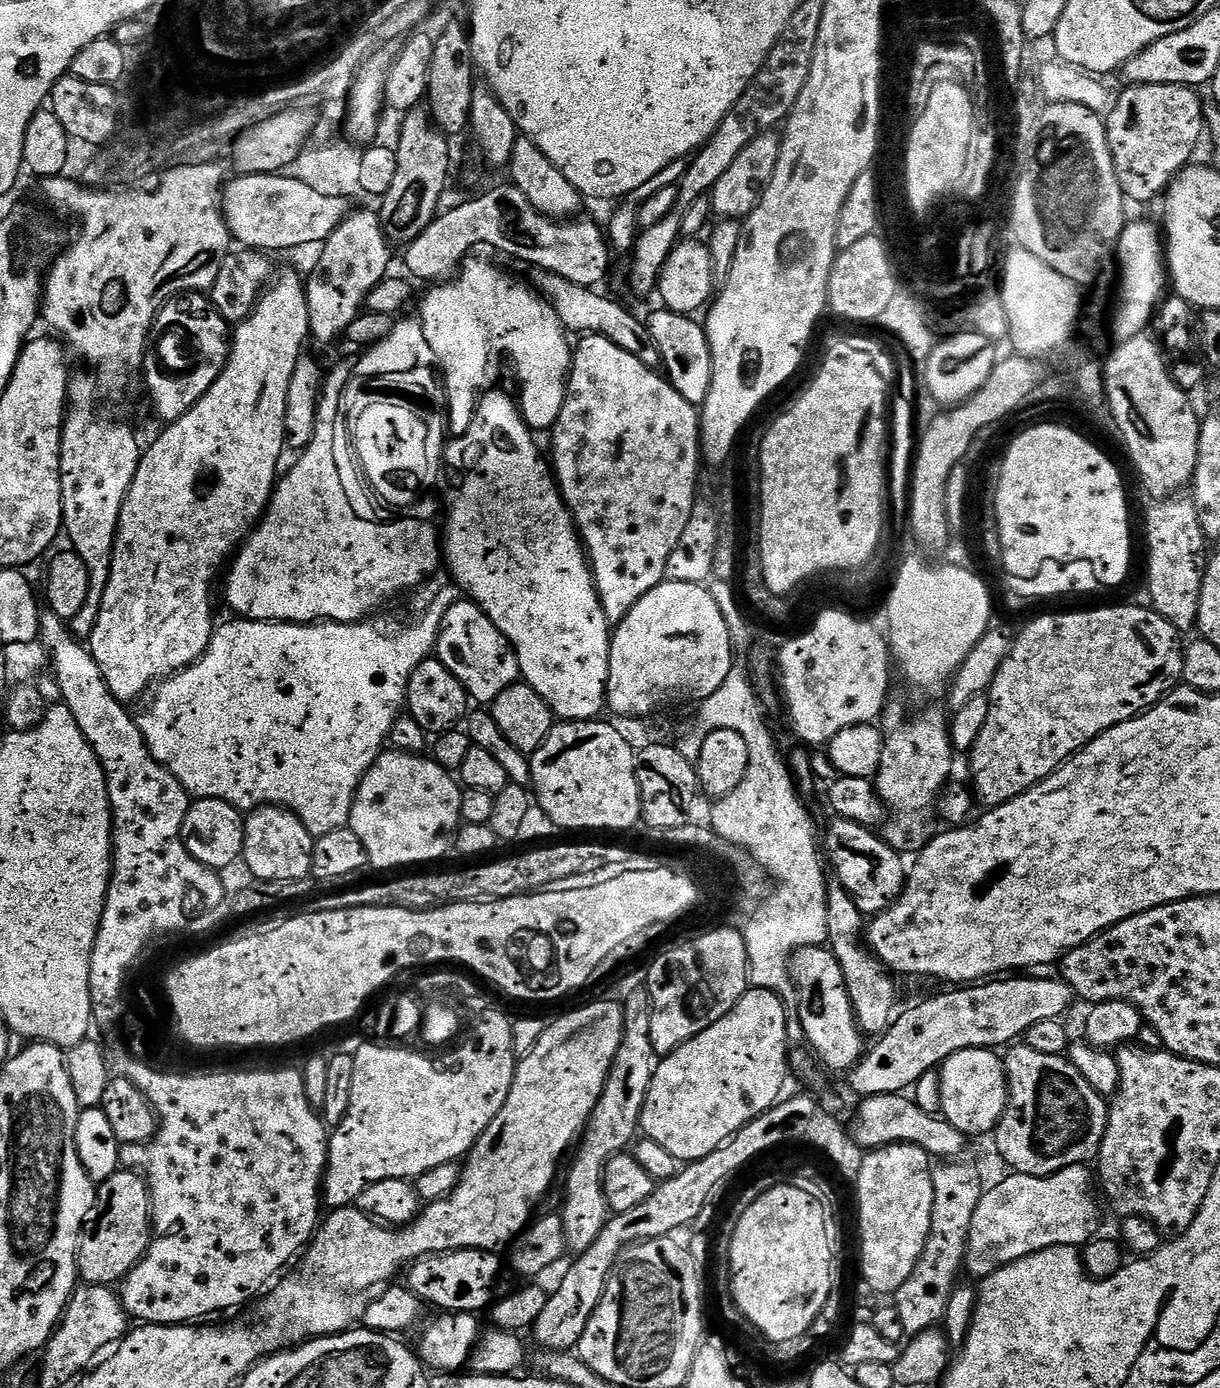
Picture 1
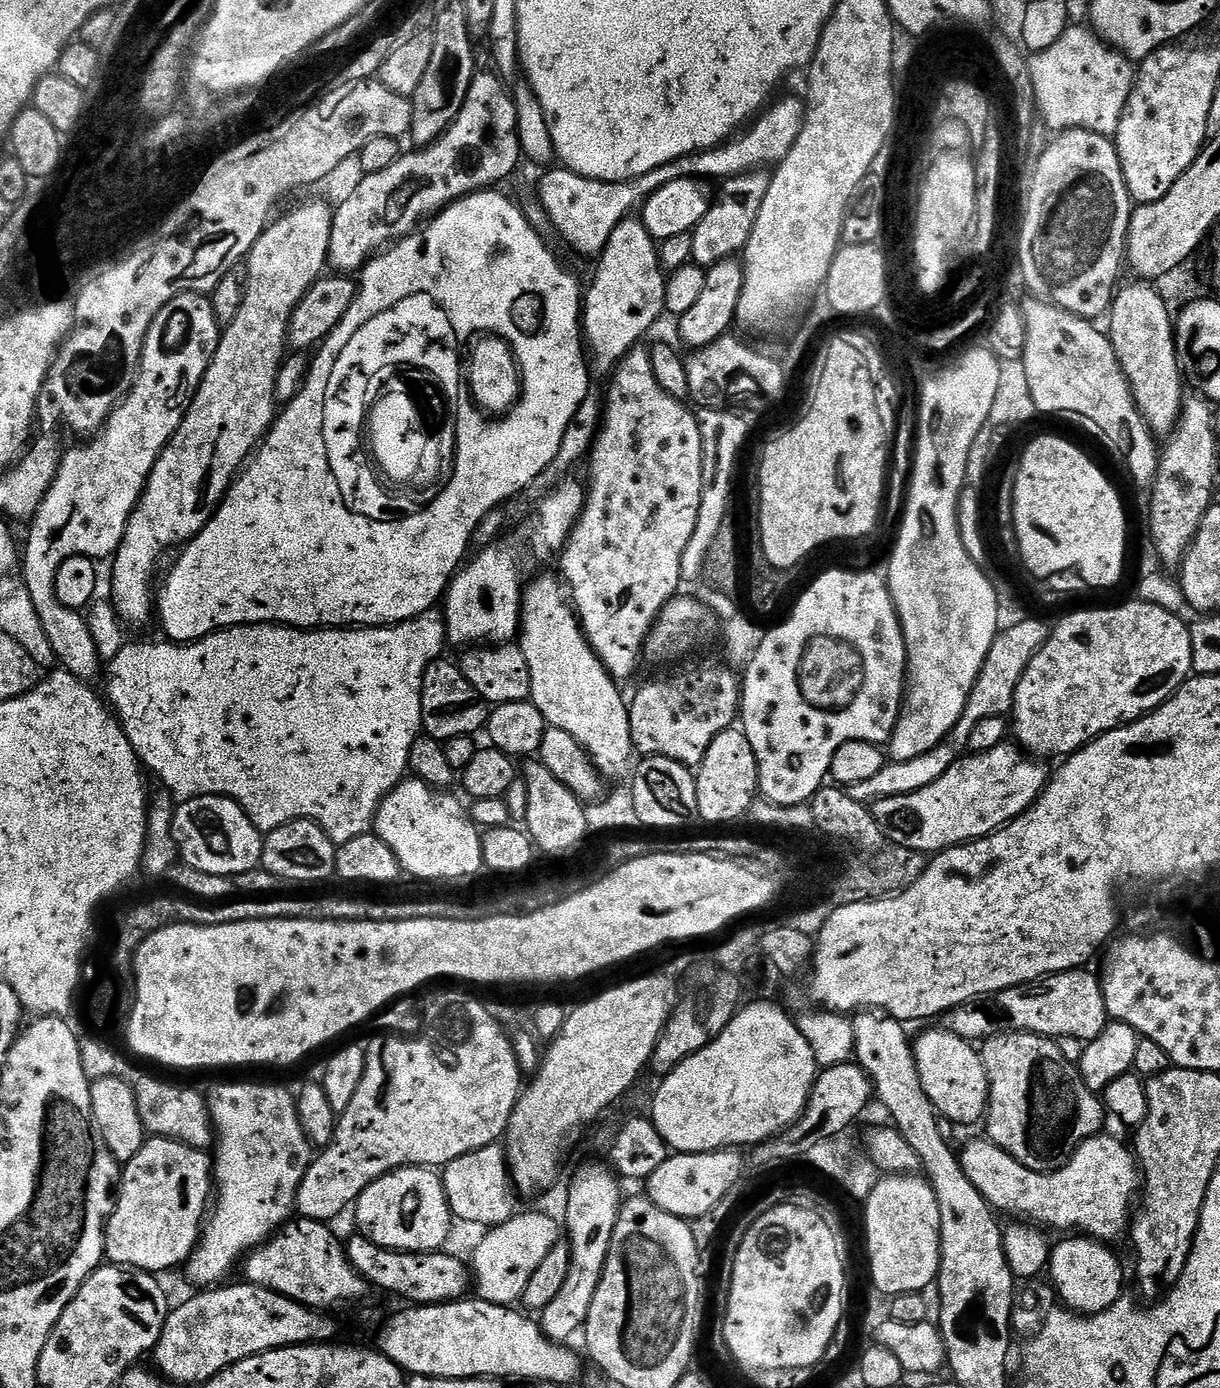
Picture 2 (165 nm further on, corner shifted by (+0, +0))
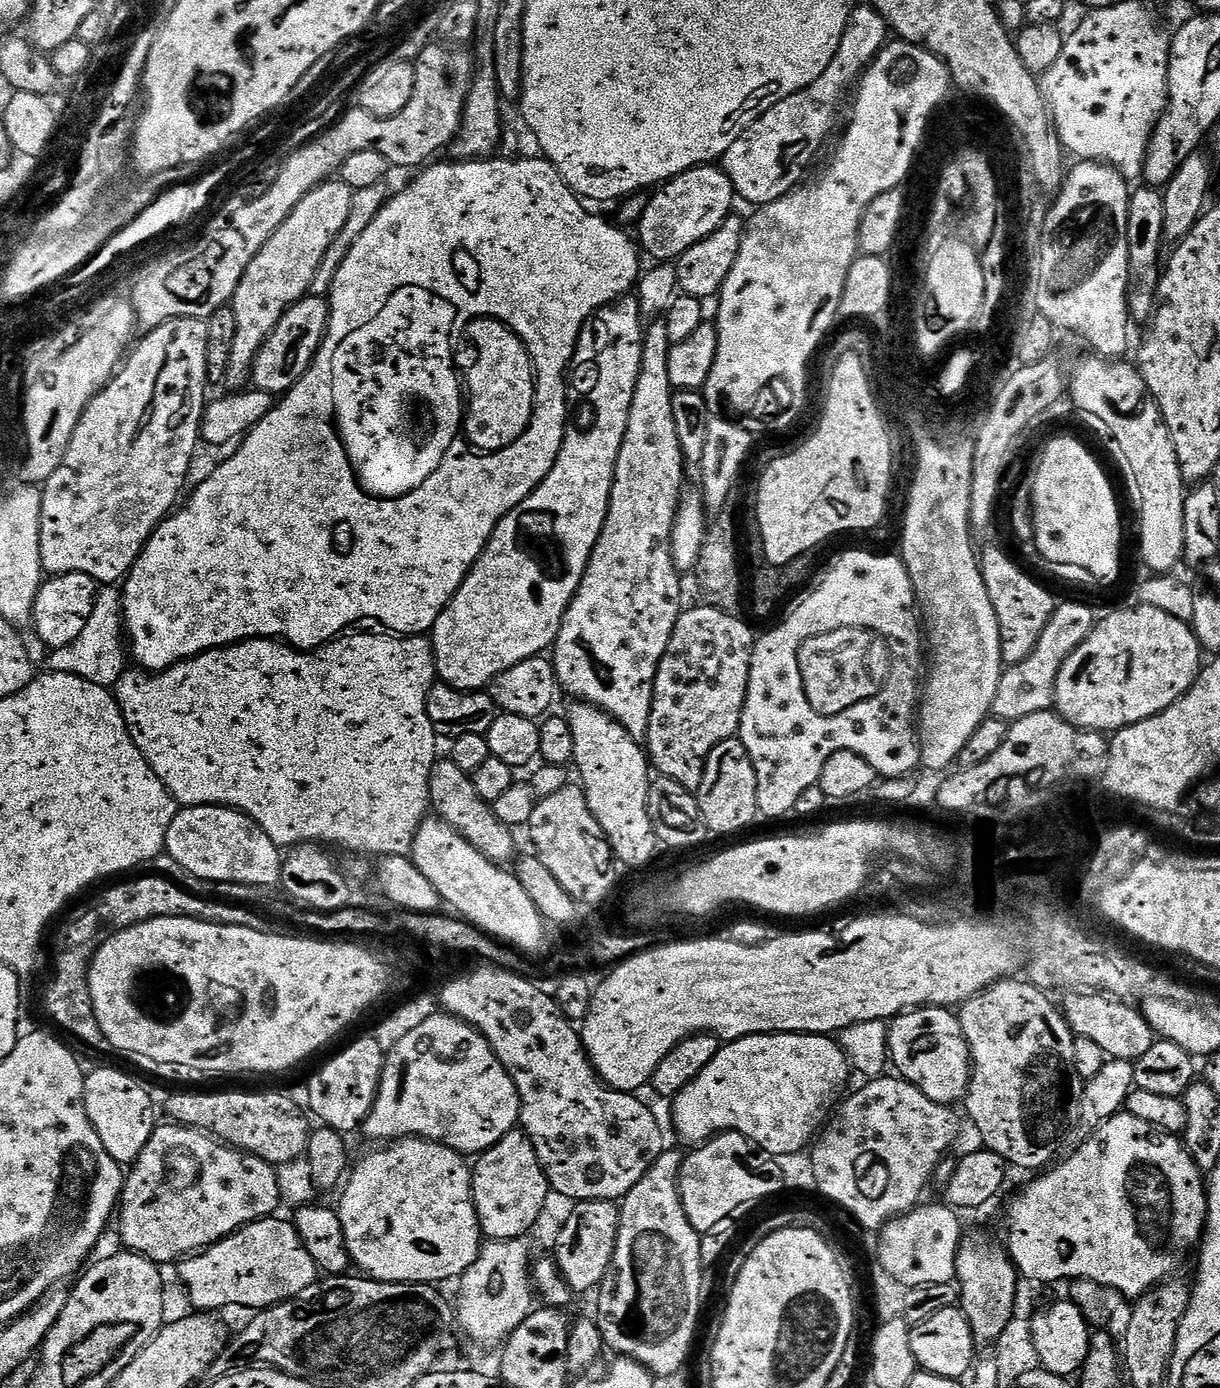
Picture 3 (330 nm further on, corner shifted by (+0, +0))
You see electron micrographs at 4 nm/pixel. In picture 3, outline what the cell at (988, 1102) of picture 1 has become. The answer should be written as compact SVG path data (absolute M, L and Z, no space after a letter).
M914 1008L901 1012L887 1025L888 1055L895 1071L913 1084L926 1098L956 1106L968 1094L972 1077L972 1055L960 1025L959 1015L948 1008Z

